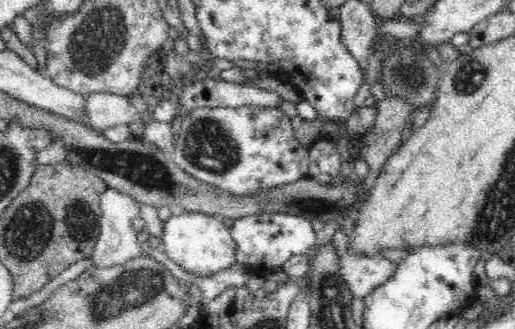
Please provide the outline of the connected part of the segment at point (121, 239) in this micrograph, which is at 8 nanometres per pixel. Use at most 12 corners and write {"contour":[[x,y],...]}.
{"contour":[[108,188],[90,268],[149,256],[131,225],[140,202]]}

